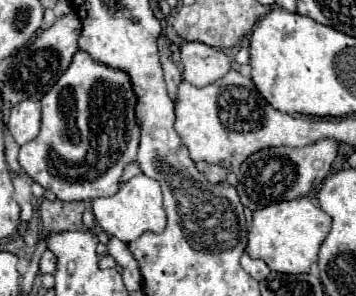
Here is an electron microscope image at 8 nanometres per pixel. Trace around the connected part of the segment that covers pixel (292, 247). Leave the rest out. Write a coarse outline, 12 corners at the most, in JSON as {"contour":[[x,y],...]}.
{"contour":[[310,197],[254,211],[248,253],[308,273],[332,225]]}

